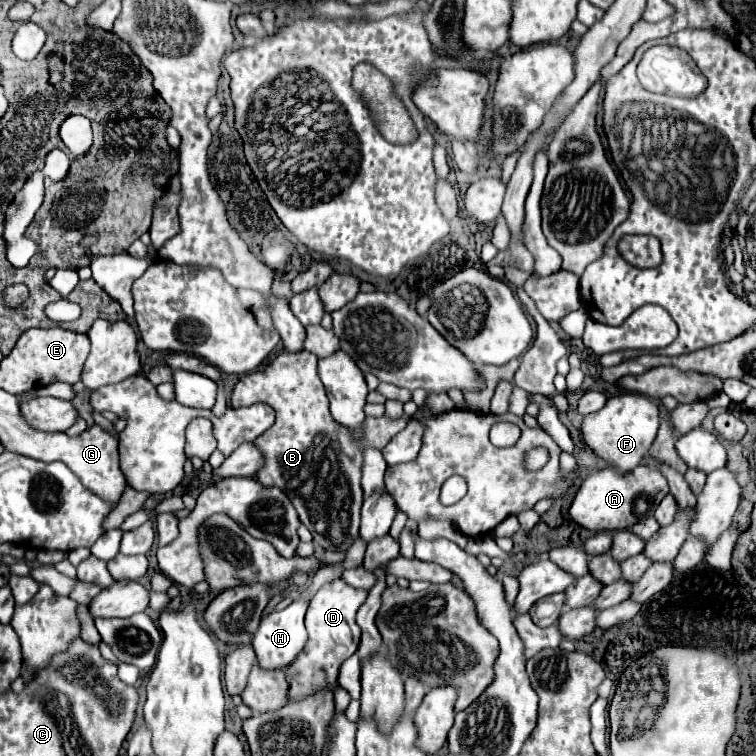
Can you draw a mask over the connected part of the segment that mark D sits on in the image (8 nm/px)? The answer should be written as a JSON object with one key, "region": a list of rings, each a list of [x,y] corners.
{"region":[[[343,578],[327,582],[311,598],[307,616],[305,616],[309,640],[305,648],[301,650],[301,654],[297,656],[297,662],[293,662],[293,666],[285,670],[289,676],[289,684],[291,684],[289,700],[295,702],[299,698],[313,694],[313,690],[321,690],[325,686],[331,686],[331,690],[337,688],[337,674],[339,674],[341,662],[349,658],[351,654],[355,654],[359,648],[361,628],[355,622],[355,616],[361,604],[365,602],[365,598],[367,598],[367,590],[353,588]]]}

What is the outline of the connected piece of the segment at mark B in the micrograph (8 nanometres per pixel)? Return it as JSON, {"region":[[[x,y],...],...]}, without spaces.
{"region":[[[283,350],[265,368],[241,376],[231,394],[231,408],[255,402],[265,402],[277,412],[275,424],[253,442],[263,454],[263,468],[255,478],[263,486],[277,486],[289,496],[299,520],[313,534],[315,544],[327,550],[345,552],[359,536],[363,450],[369,446],[381,450],[393,434],[405,428],[409,416],[403,416],[401,420],[367,416],[361,426],[361,440],[353,438],[351,430],[329,414],[329,400],[317,376],[317,356],[307,350]]]}

